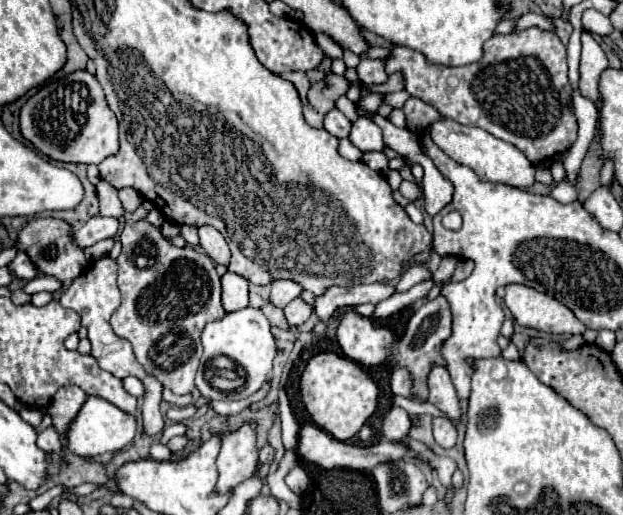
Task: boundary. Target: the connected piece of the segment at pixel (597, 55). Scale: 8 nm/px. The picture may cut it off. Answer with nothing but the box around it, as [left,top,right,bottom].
[579,31,607,101]

